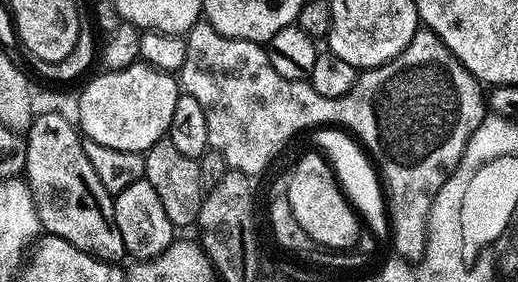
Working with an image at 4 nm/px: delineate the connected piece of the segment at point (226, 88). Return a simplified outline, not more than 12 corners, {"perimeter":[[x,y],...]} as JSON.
{"perimeter":[[433,31],[322,97],[261,44],[186,33],[181,92],[257,177],[341,128],[382,172],[393,252],[428,245],[481,84]]}

